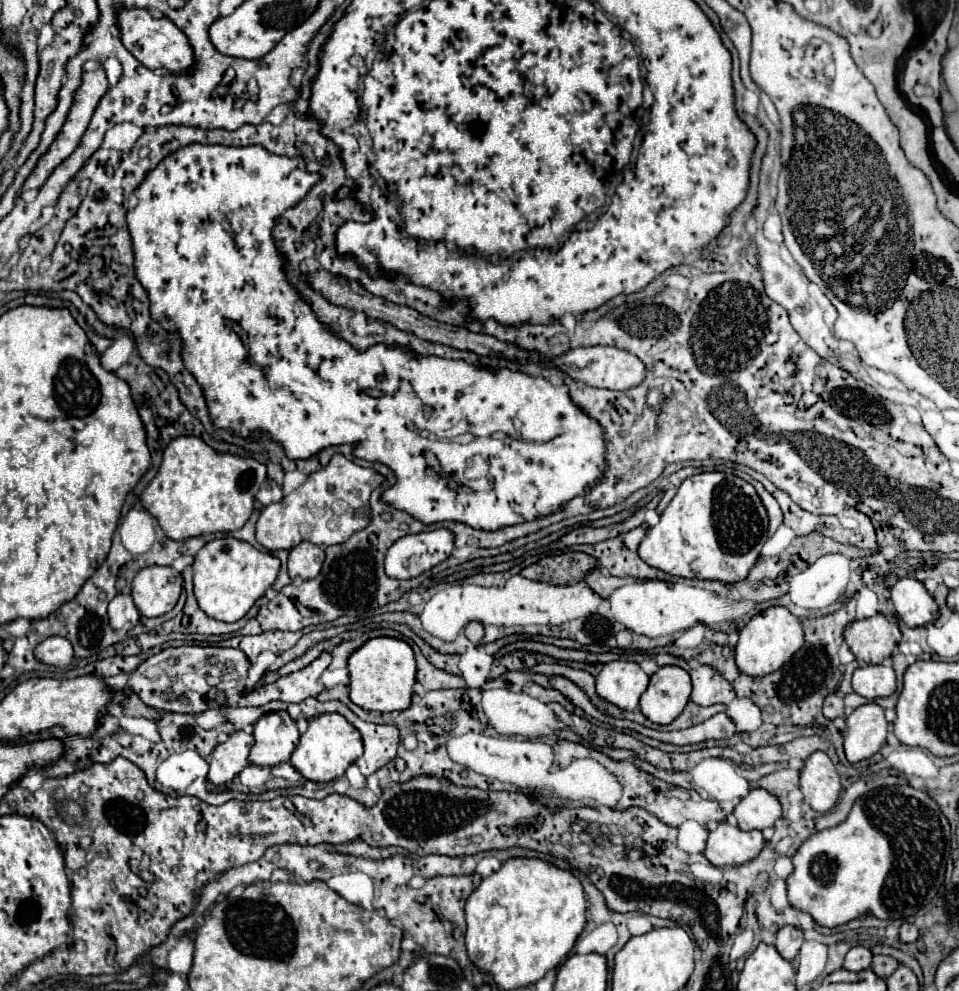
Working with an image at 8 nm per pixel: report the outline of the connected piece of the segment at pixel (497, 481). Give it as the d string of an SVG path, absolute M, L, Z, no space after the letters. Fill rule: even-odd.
M187 145L181 147L179 151L167 155L153 171L147 173L145 181L137 187L135 195L139 199L137 207L127 213L127 225L133 241L133 253L135 253L135 277L141 281L143 289L149 293L151 301L151 317L163 327L169 329L169 333L177 333L181 337L181 359L185 369L197 379L201 385L211 421L217 429L227 429L233 431L235 435L249 437L251 431L261 431L267 439L279 443L289 459L309 459L317 455L321 449L333 447L333 445L353 445L353 455L363 457L371 463L383 463L395 473L395 485L383 491L381 501L389 503L395 509L401 509L409 513L411 517L417 517L421 523L441 523L441 521L459 521L465 523L473 529L481 531L497 531L503 527L519 525L525 521L533 521L537 517L545 517L549 513L555 513L563 509L565 501L571 501L573 497L581 497L593 489L603 477L605 469L605 431L593 417L589 417L579 405L575 405L569 397L567 385L553 385L543 377L533 377L523 371L511 371L507 367L481 367L481 365L471 365L463 359L441 359L437 355L429 357L417 357L411 349L405 349L401 345L385 345L377 343L371 345L367 351L357 351L351 343L341 339L335 331L331 331L325 323L321 323L311 309L309 301L301 297L301 293L287 281L285 273L285 257L279 253L275 239L273 239L273 229L277 221L283 217L287 209L297 205L309 189L321 181L319 173L309 173L305 167L305 161L301 157L283 157L283 155L273 155L261 145L247 145L247 147L227 147L227 145ZM523 411L531 411L531 421L527 431L517 431L513 425L515 419L521 421ZM467 451L475 451L483 455L491 469L487 477L469 481L465 479L463 471L467 465Z

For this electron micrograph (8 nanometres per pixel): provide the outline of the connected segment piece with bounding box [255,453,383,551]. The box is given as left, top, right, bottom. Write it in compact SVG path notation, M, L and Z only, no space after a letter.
M337 453L327 467L311 473L299 489L279 503L263 507L255 525L255 537L269 551L289 551L301 541L311 541L319 547L345 543L355 531L369 525L369 495L381 483L383 477L377 471L353 465L353 461Z

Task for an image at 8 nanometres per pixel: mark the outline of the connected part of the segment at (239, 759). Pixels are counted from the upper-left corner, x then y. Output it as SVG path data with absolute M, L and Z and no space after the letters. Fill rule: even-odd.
M235 731L229 735L227 743L221 743L209 755L207 779L213 785L225 785L235 775L239 775L249 765L249 749L253 747L253 737L245 731Z

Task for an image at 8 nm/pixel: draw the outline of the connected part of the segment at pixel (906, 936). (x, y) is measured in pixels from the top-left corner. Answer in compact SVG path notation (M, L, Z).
M903 923L903 925L901 925L901 929L899 929L899 939L901 939L903 943L913 943L913 941L917 941L917 937L919 937L919 931L917 931L917 927L915 927L913 923Z

